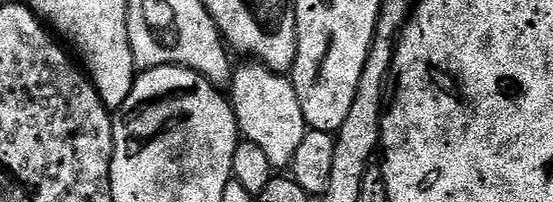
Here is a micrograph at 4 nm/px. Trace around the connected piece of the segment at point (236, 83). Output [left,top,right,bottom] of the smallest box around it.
[230,61,306,169]

